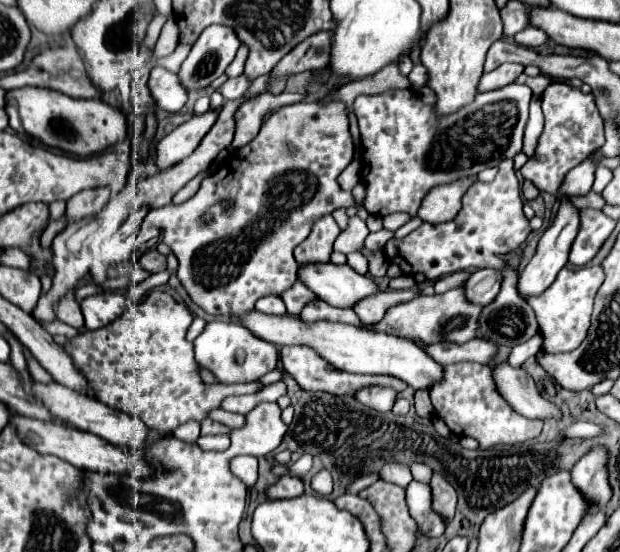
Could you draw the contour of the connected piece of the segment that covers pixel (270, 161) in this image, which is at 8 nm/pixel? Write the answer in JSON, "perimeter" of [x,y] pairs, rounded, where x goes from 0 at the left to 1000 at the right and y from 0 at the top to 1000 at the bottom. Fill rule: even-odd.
{"perimeter":[[[534,181],[524,192],[505,185],[482,185],[456,192],[434,207],[408,257],[389,272],[373,272],[356,304],[324,330],[321,348],[289,373],[263,373],[240,380],[232,402],[263,417],[263,438],[279,453],[289,471],[289,507],[308,543],[340,572],[385,576],[408,562],[411,547],[424,536],[453,536],[473,514],[473,486],[479,482],[473,453],[502,424],[502,406],[515,391],[534,388],[540,377],[566,373],[566,348],[553,348],[544,319],[569,290],[569,250],[563,237],[561,201],[553,185]],[[460,261],[479,268],[476,283],[463,283]],[[353,362],[376,362],[379,373],[366,388],[350,388],[340,406],[324,406],[321,395]]]}

